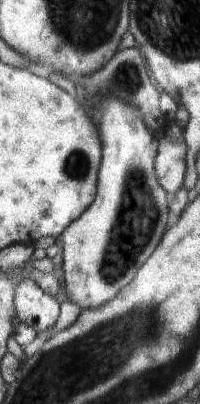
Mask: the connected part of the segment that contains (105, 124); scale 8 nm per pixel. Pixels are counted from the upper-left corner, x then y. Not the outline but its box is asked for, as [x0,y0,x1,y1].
[62,99,170,309]

